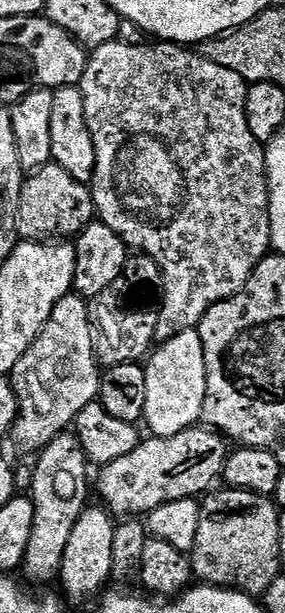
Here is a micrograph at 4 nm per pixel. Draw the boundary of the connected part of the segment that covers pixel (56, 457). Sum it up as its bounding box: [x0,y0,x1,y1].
[23,432,91,581]

